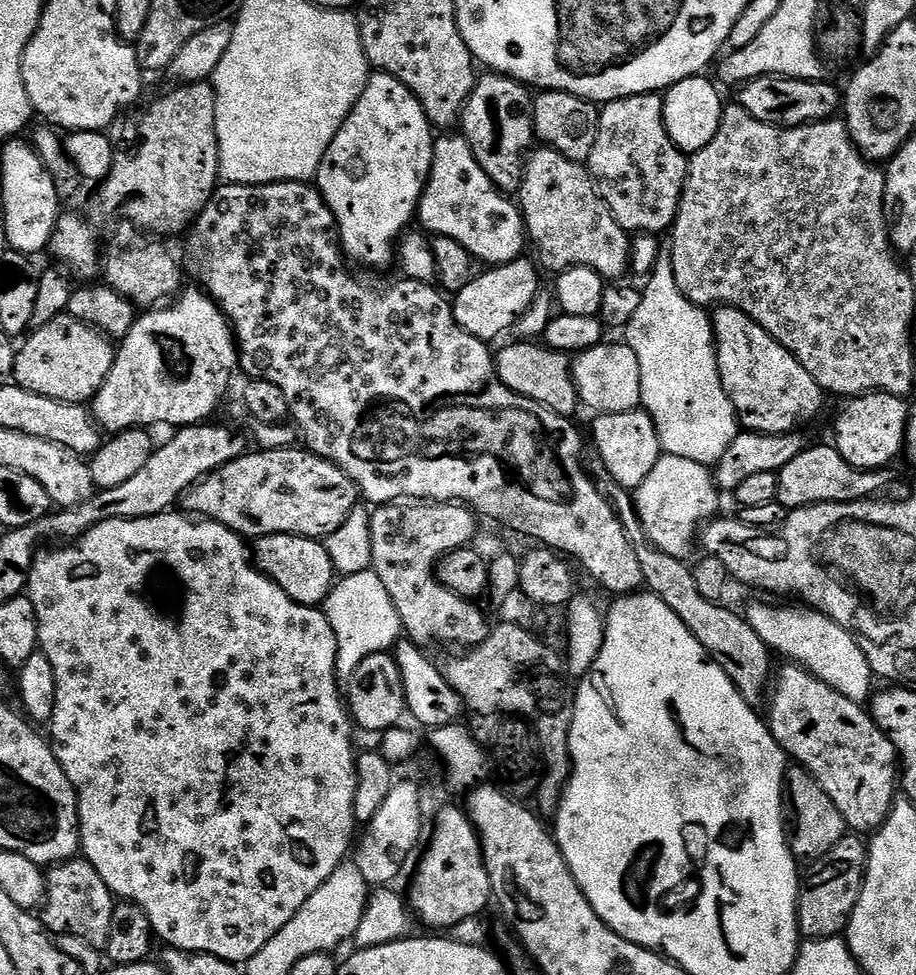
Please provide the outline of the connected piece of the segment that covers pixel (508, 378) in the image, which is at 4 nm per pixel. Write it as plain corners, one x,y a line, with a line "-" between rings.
515,342
508,344
501,352
495,353
496,377
505,386
530,398
534,402
546,405
559,416
575,417
578,409
576,383
572,377
572,365
567,352
554,352
540,342

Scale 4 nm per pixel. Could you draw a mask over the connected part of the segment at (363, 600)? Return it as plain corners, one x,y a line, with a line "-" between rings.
371,570
341,575
333,583
330,595
324,599
322,611
338,642
336,675
341,681
347,682
363,660
370,658
370,654
395,649
401,639
398,610
394,602
390,602
390,594
386,594
382,578
378,578
378,574

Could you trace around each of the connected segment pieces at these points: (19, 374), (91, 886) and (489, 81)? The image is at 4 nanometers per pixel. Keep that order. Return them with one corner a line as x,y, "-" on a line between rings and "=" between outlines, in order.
67,314
46,322
46,326
32,328
22,343
14,366
17,386
30,390
30,394
82,405
92,401
106,382
106,374
110,374
110,366
114,366
117,350
117,345
99,328
92,328
=
73,858
47,869
42,923
53,937
73,936
92,948
107,949
116,905
117,901
106,882
102,882
102,874
98,874
98,870
94,870
88,860
=
484,75
477,79
470,98
464,103
458,128
470,150
474,150
478,166
486,170
486,178
490,178
490,182
494,182
494,186
500,192
516,194
522,186
524,166
534,144
532,130
534,96
525,85
518,80
510,79
509,76

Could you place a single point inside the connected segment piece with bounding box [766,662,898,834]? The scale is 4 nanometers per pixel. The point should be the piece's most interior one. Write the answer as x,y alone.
833,738

